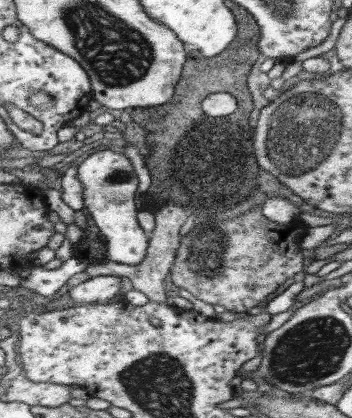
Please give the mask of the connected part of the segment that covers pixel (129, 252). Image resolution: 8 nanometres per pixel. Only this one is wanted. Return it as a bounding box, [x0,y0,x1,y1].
[77,149,150,266]

